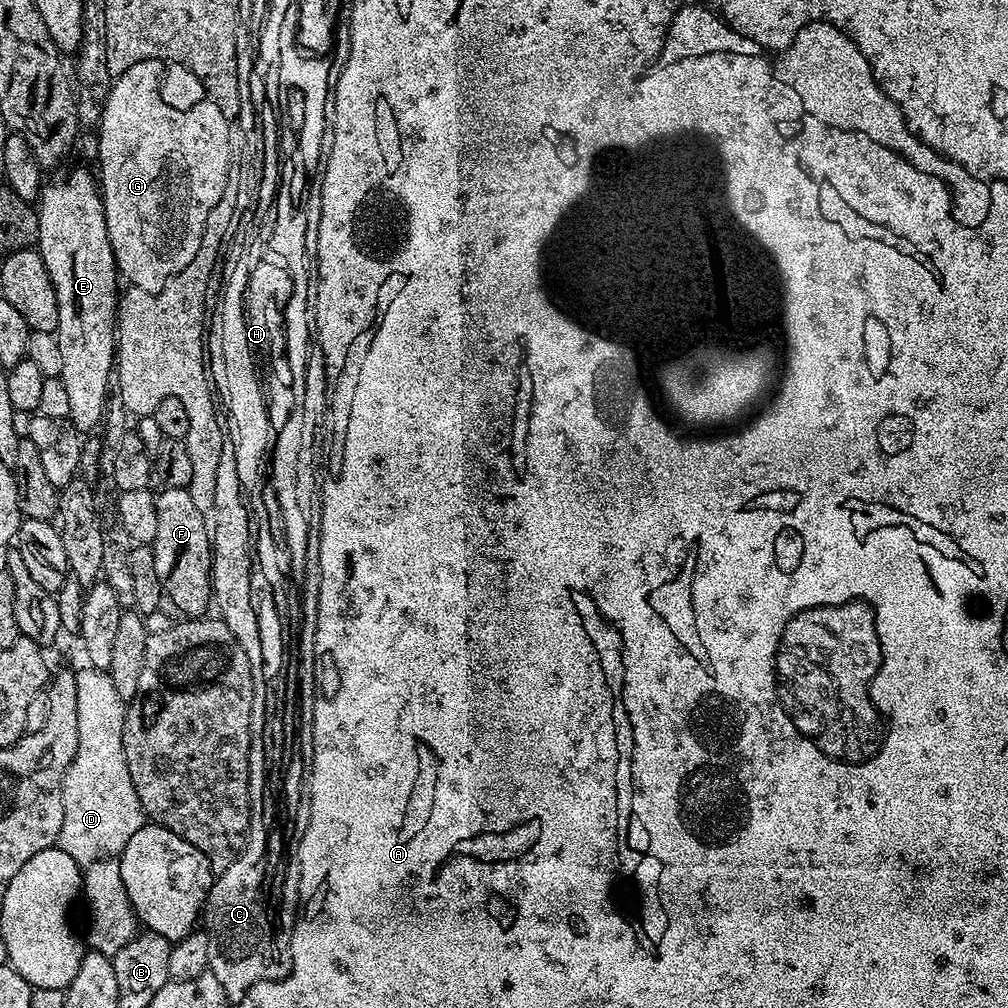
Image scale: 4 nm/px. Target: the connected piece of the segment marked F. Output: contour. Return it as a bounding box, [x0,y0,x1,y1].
[150,488,212,618]

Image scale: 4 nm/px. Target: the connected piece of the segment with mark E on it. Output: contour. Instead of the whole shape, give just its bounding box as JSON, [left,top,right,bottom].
[38,168,118,434]

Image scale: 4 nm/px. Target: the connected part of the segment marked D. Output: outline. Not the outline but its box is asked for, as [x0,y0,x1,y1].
[58,666,146,866]

